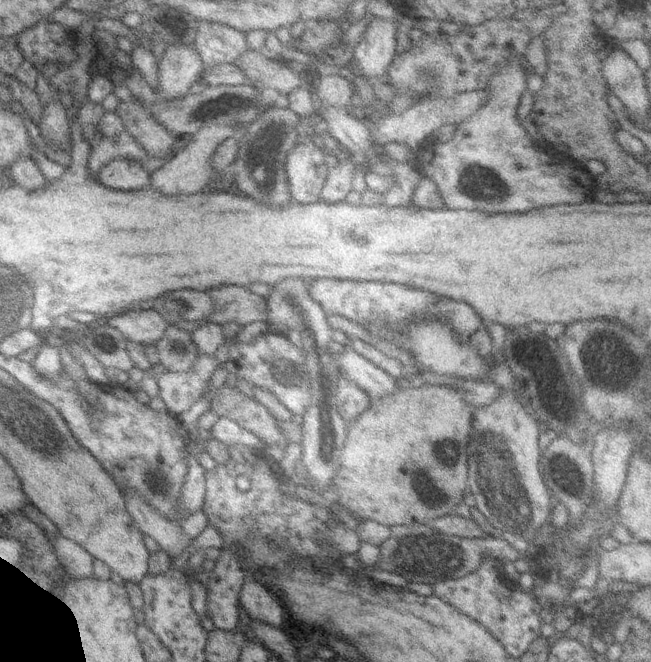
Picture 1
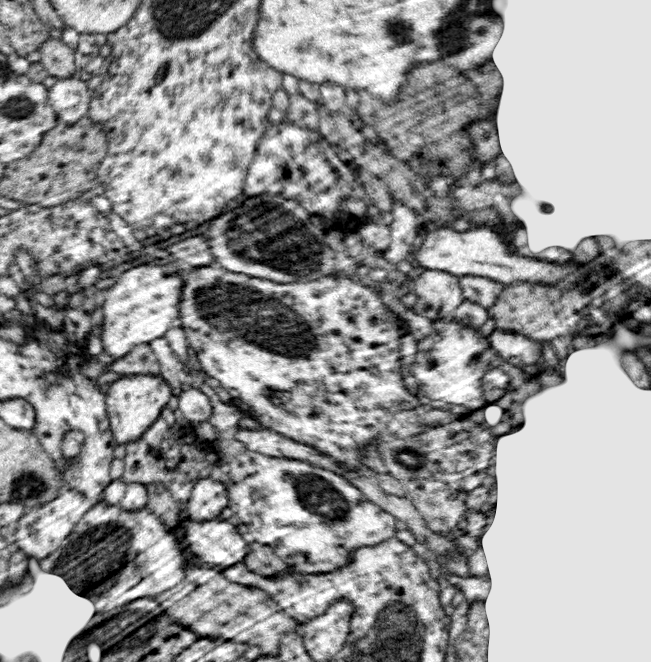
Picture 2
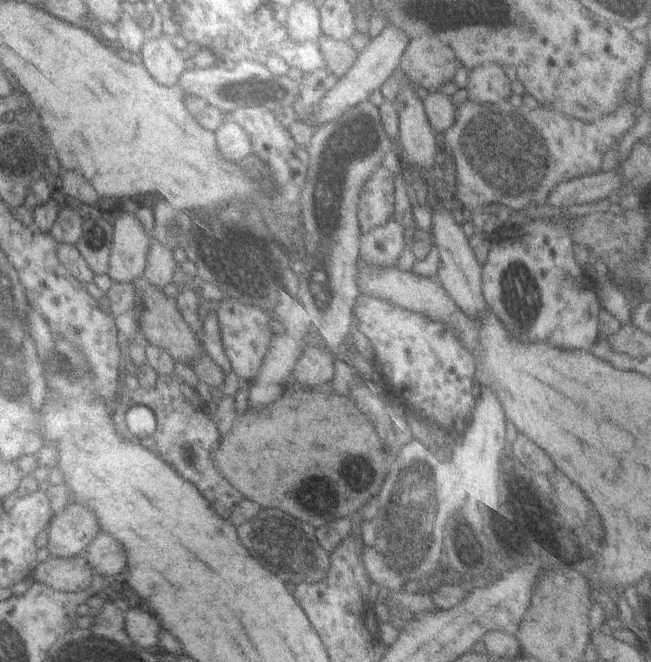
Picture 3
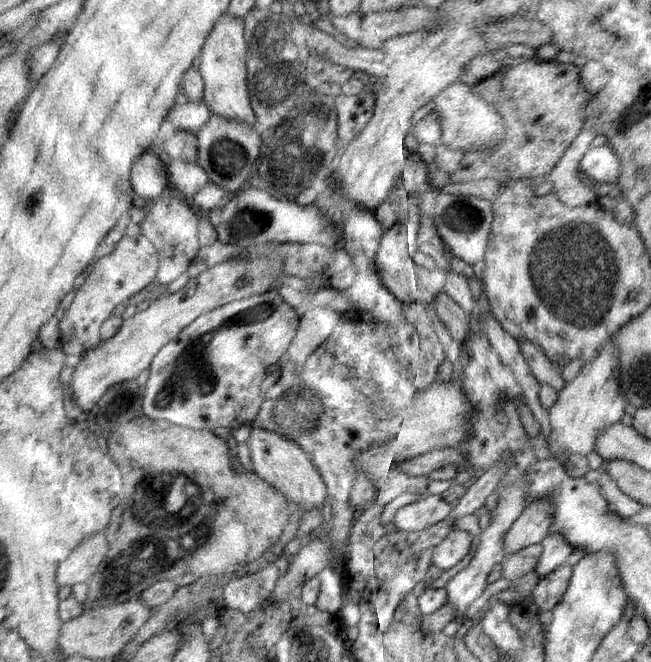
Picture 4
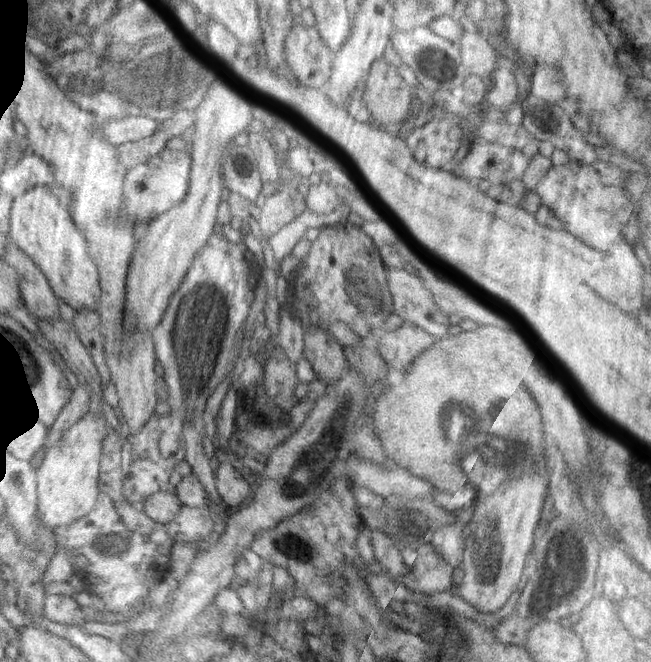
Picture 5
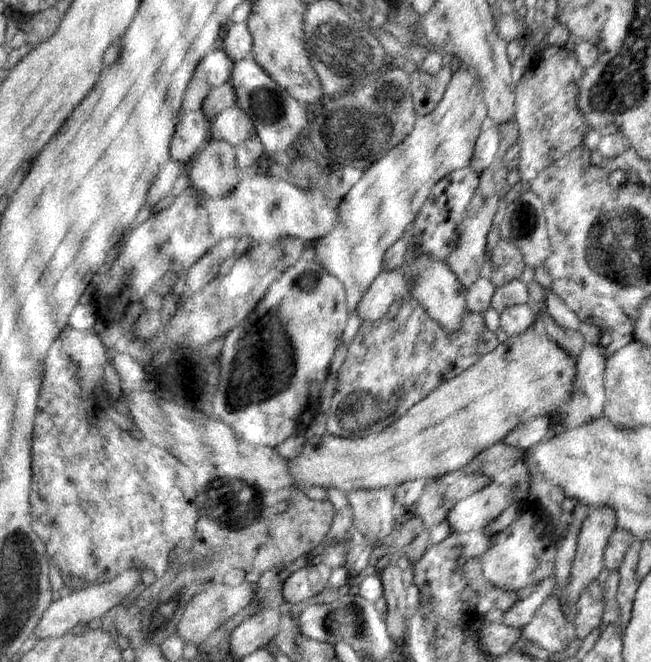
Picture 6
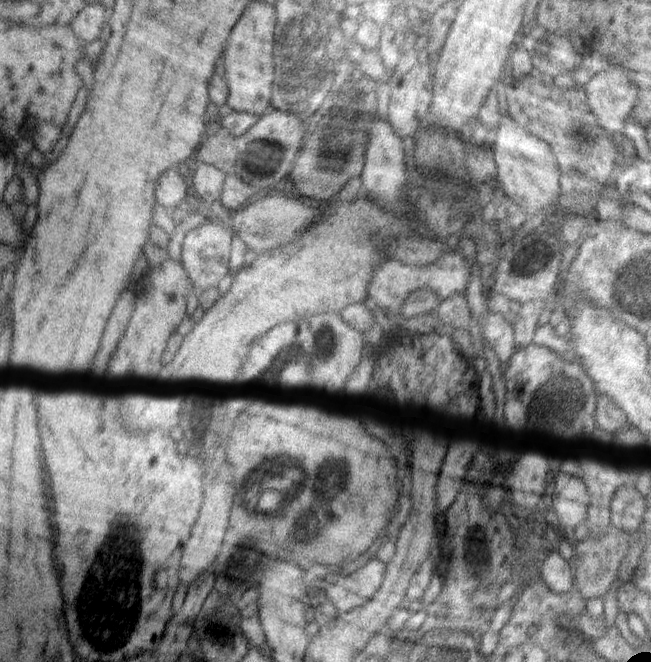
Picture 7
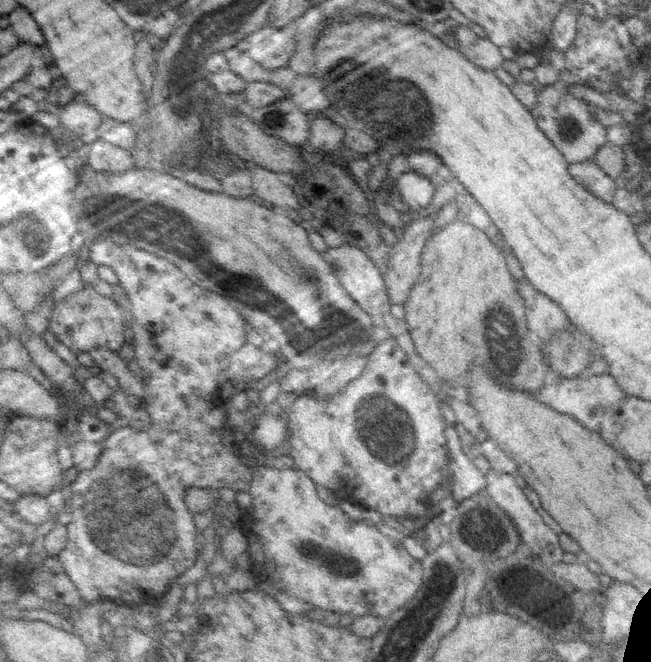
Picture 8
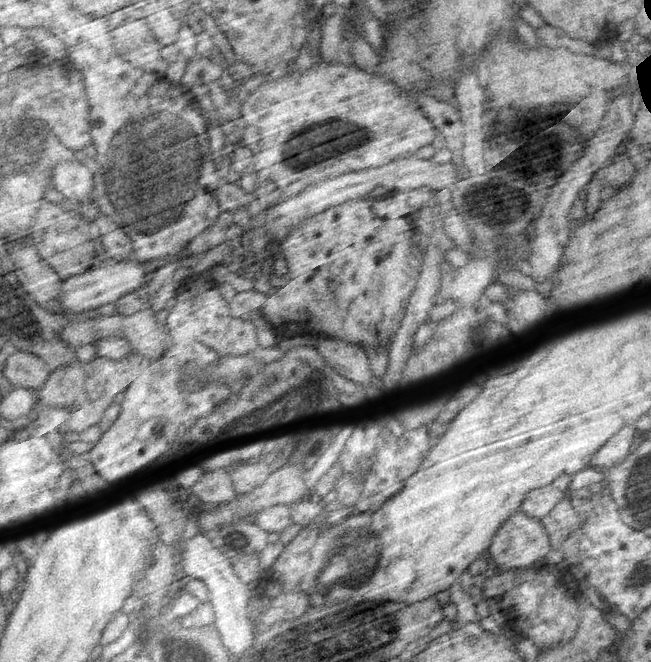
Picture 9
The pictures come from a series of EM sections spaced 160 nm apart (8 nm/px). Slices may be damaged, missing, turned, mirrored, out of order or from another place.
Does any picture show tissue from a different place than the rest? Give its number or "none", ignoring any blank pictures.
2

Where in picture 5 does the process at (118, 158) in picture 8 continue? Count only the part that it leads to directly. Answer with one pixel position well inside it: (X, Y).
(309, 63)

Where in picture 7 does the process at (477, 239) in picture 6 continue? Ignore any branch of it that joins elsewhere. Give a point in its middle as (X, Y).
(392, 283)

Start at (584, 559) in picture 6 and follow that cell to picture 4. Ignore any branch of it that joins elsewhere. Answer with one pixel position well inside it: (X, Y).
(529, 531)

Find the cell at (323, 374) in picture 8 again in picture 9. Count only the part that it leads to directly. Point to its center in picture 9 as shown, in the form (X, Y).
(352, 362)

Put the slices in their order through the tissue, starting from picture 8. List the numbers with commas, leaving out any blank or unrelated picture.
8, 9, 3, 1, 5, 7, 4, 6

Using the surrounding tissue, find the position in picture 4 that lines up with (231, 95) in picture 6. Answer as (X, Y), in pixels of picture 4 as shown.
(192, 148)

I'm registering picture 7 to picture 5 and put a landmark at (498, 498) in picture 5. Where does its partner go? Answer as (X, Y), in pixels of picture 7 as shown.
(280, 532)

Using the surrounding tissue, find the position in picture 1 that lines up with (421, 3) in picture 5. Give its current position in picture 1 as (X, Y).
(210, 63)

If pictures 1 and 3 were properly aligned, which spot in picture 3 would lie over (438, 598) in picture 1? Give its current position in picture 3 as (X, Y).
(287, 599)

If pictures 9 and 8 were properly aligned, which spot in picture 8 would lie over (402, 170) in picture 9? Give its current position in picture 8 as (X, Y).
(383, 529)

